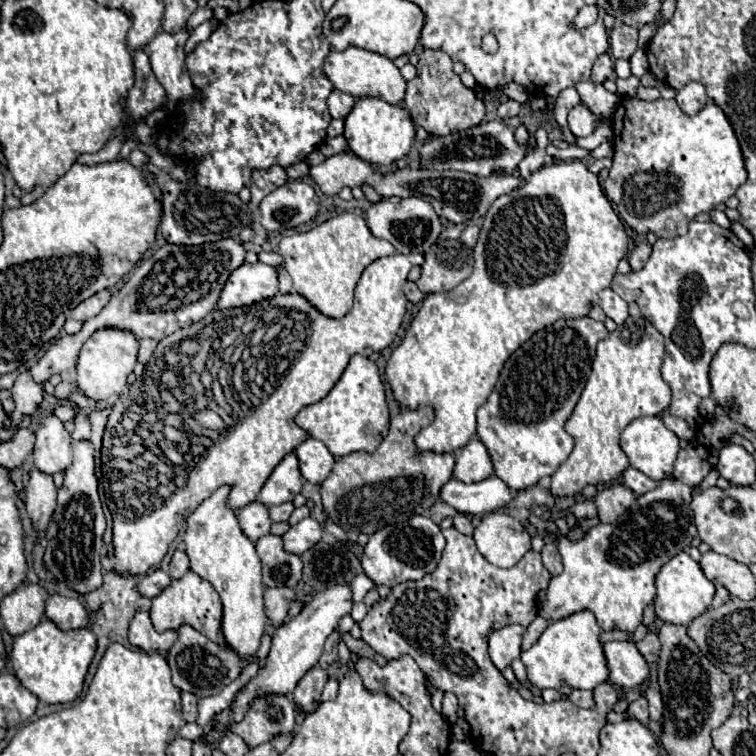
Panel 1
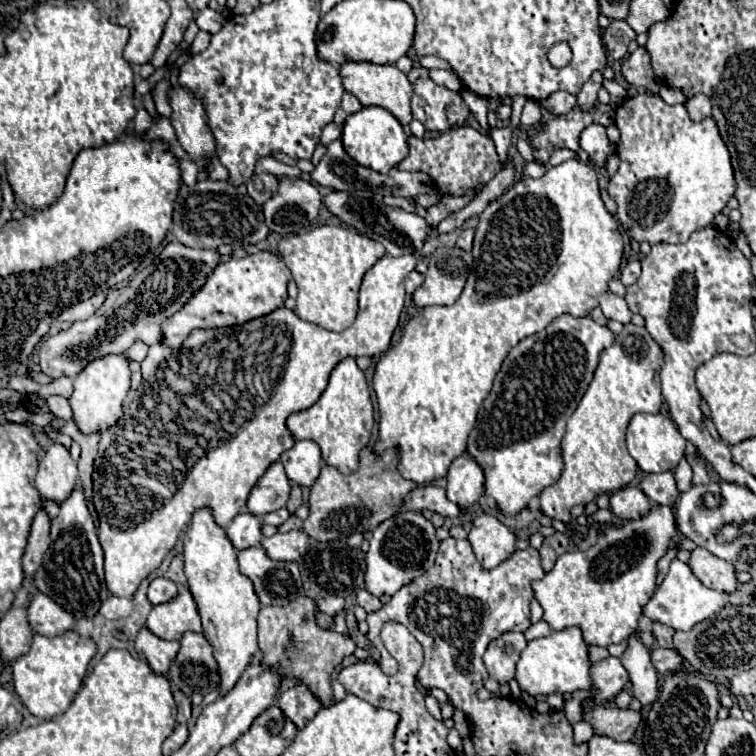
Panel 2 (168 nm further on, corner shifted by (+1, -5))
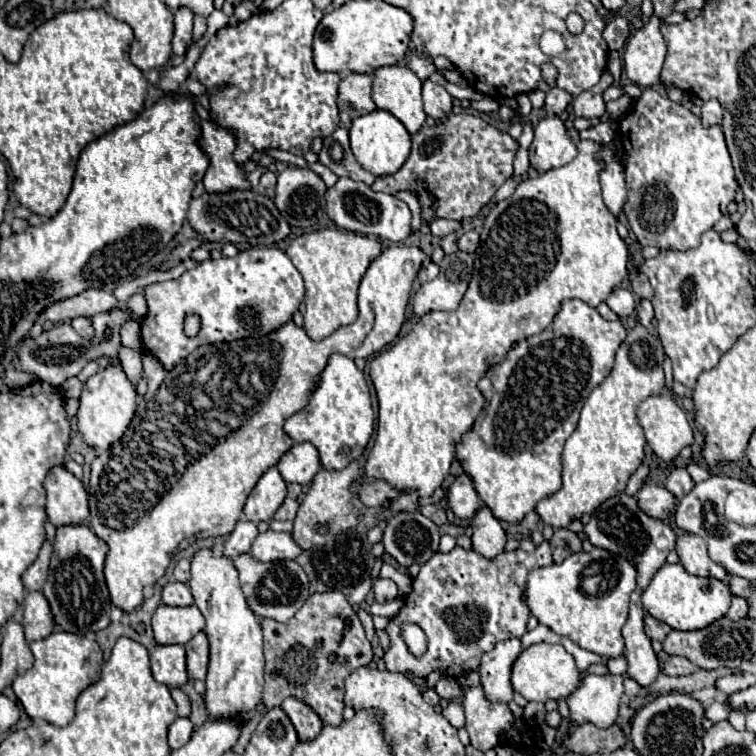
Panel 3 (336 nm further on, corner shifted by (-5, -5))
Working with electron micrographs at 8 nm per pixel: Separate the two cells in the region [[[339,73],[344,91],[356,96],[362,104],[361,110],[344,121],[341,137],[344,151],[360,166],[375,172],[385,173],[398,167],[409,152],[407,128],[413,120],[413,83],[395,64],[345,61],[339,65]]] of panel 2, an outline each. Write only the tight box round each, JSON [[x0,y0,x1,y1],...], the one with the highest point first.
[[339,61,413,128],[342,106,410,173]]

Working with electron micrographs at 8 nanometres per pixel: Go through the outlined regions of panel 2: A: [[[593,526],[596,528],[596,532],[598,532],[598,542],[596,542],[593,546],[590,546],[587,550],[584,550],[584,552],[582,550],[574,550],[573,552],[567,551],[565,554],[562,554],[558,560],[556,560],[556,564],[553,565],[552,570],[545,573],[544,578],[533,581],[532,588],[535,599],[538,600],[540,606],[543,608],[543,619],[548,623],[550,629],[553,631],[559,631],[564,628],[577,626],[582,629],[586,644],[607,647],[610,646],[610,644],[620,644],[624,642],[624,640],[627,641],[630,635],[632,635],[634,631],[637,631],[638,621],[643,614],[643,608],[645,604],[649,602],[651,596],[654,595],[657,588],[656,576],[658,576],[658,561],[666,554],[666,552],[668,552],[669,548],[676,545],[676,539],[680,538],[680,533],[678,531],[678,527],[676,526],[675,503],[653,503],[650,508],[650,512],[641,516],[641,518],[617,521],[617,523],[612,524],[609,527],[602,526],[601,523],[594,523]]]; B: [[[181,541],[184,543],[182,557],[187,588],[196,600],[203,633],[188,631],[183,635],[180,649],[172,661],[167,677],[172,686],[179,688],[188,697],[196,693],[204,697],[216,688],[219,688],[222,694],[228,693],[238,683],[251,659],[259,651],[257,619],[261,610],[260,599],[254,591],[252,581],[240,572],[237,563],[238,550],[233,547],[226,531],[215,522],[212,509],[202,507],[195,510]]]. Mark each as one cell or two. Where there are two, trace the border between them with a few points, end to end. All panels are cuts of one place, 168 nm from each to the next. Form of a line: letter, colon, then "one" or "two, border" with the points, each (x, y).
A: one
B: two, border (203, 632), (203, 636), (211, 647), (213, 658), (218, 667), (220, 676), (219, 687)

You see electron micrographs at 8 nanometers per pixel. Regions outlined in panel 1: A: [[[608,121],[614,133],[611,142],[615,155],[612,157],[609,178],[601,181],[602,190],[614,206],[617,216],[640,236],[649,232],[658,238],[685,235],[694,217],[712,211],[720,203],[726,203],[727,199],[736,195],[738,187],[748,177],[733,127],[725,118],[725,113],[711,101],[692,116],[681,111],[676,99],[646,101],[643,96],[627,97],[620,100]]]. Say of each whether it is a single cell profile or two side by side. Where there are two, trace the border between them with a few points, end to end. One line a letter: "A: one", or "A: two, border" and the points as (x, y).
A: one

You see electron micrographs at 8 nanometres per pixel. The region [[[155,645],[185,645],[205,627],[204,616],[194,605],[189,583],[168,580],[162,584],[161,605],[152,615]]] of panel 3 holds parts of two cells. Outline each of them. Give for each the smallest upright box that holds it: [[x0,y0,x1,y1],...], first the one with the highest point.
[[161,580,194,607],[152,603,205,645]]

